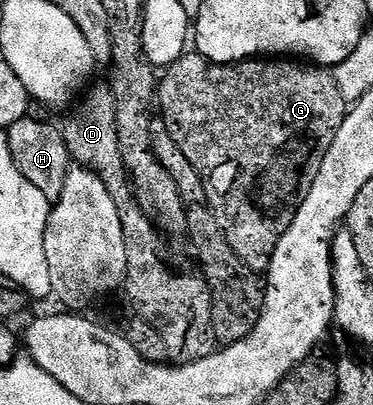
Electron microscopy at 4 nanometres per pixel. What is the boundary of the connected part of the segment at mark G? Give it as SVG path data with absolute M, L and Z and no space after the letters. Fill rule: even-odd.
M196 50L186 51L174 64L164 69L157 85L156 103L159 105L160 119L165 121L171 138L179 145L179 150L187 154L191 166L199 170L199 178L203 178L205 187L205 202L215 214L215 222L219 222L219 230L223 230L223 238L251 266L258 274L264 273L269 267L271 258L275 254L275 246L279 246L279 238L283 238L285 231L291 226L299 206L303 206L303 198L311 190L315 182L315 174L319 174L319 166L323 166L323 158L327 158L327 150L331 150L331 142L335 142L335 134L339 134L339 126L343 126L347 102L343 94L339 94L339 86L335 82L332 71L328 67L318 66L312 62L298 62L293 58L254 58L239 60L236 64L216 64L202 56Z

